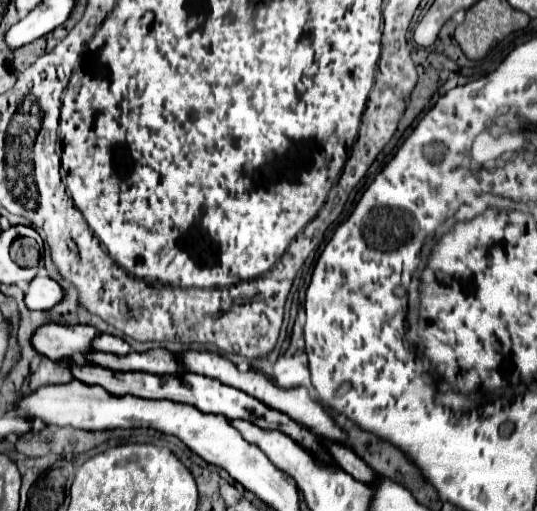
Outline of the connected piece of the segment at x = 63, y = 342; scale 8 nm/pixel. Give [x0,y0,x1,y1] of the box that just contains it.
[32,323,100,361]

